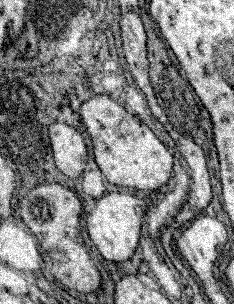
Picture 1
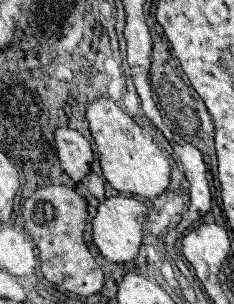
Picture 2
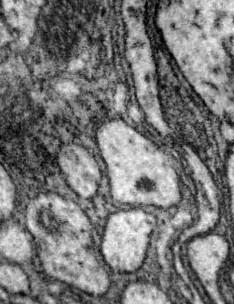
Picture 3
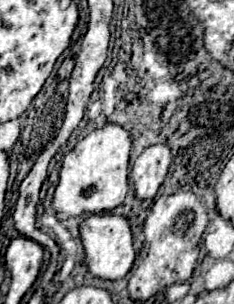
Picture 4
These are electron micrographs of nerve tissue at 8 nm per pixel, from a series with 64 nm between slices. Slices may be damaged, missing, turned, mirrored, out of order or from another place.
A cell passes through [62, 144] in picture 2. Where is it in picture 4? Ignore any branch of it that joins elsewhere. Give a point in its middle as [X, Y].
[151, 165]

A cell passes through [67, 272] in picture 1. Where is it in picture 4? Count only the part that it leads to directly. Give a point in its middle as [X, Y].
[172, 231]

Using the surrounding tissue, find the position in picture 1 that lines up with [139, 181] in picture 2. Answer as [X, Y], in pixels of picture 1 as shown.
[141, 180]

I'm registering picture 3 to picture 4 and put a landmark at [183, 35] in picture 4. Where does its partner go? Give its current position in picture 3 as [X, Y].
[55, 33]

